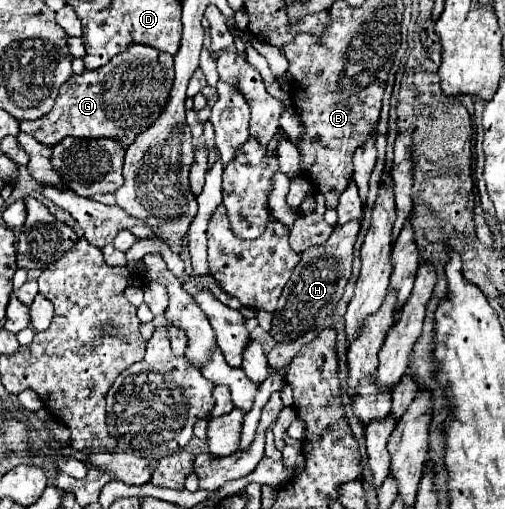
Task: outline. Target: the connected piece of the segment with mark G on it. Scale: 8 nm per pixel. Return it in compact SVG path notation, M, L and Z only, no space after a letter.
M131 45L123 55L117 55L111 63L99 67L99 71L73 75L61 85L53 109L39 121L21 123L21 131L47 147L55 147L65 137L111 137L119 139L119 145L127 149L139 131L149 127L155 121L155 115L163 111L163 103L167 103L167 95L171 93L171 83L171 55L147 45Z

